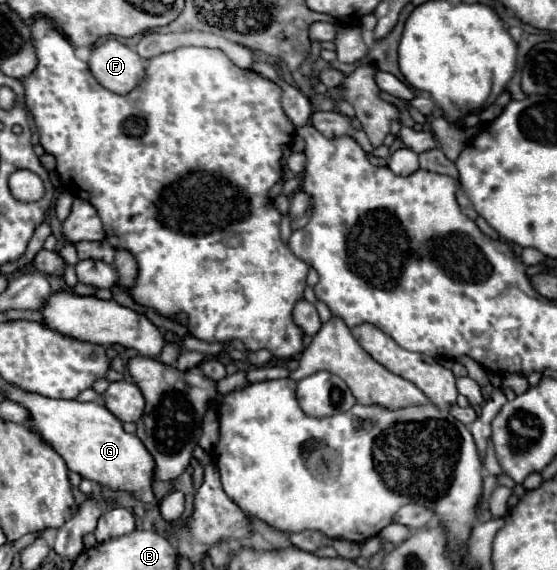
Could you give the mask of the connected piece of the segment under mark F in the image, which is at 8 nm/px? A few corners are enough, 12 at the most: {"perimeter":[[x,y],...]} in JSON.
{"perimeter":[[117,38],[95,46],[87,62],[97,82],[131,92],[143,58]]}

